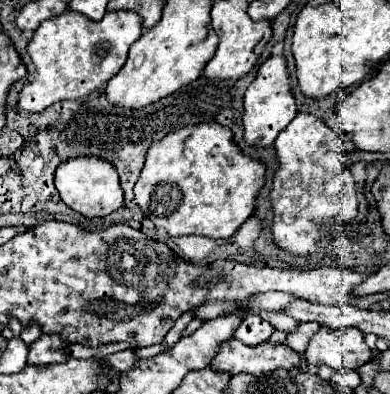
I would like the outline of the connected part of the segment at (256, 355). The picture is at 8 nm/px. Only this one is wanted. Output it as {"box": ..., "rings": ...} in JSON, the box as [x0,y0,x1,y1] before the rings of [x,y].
{"box":[230,341,302,377],"rings":[[[230,341],[230,375],[246,371],[250,375],[262,377],[274,373],[276,369],[294,371],[302,363],[302,355],[292,351],[284,343],[262,343],[248,346],[241,341]]]}

